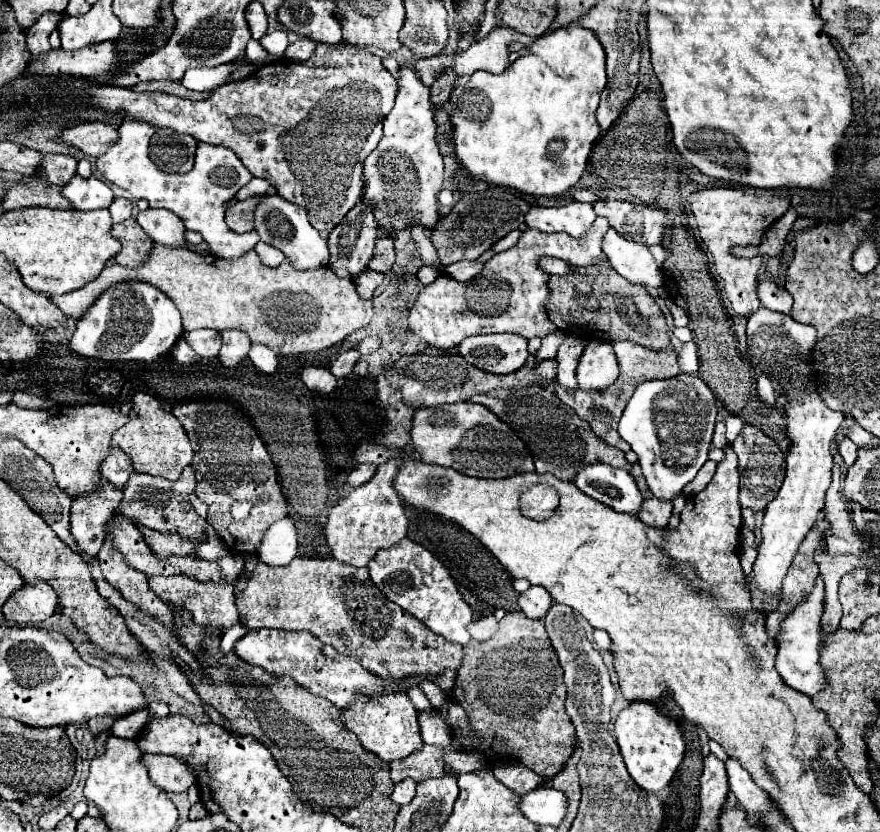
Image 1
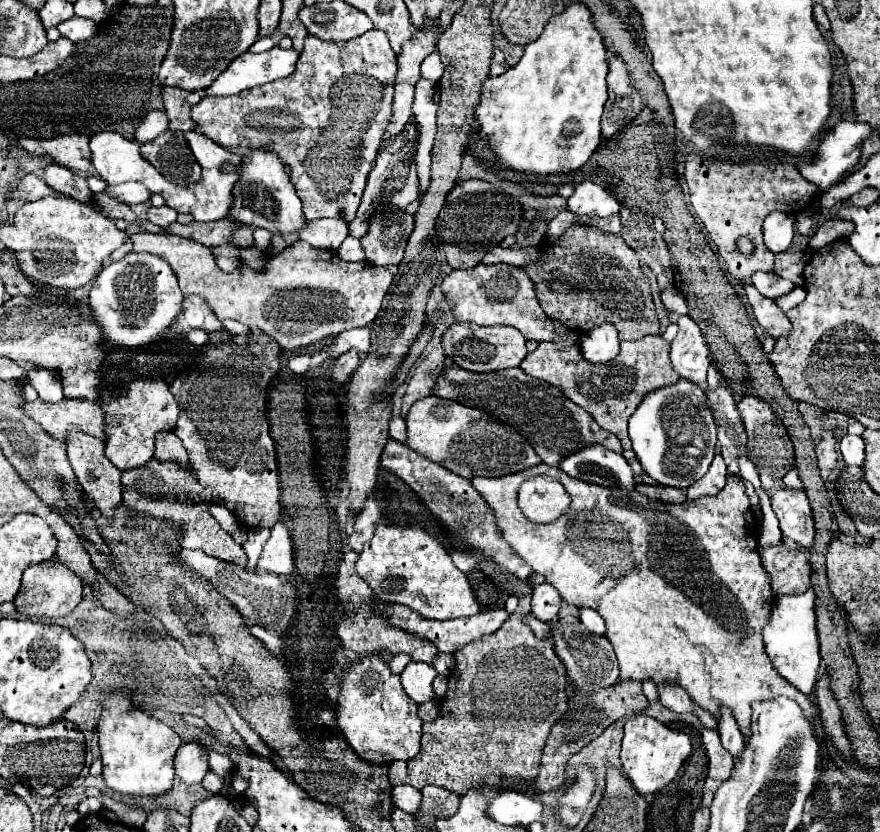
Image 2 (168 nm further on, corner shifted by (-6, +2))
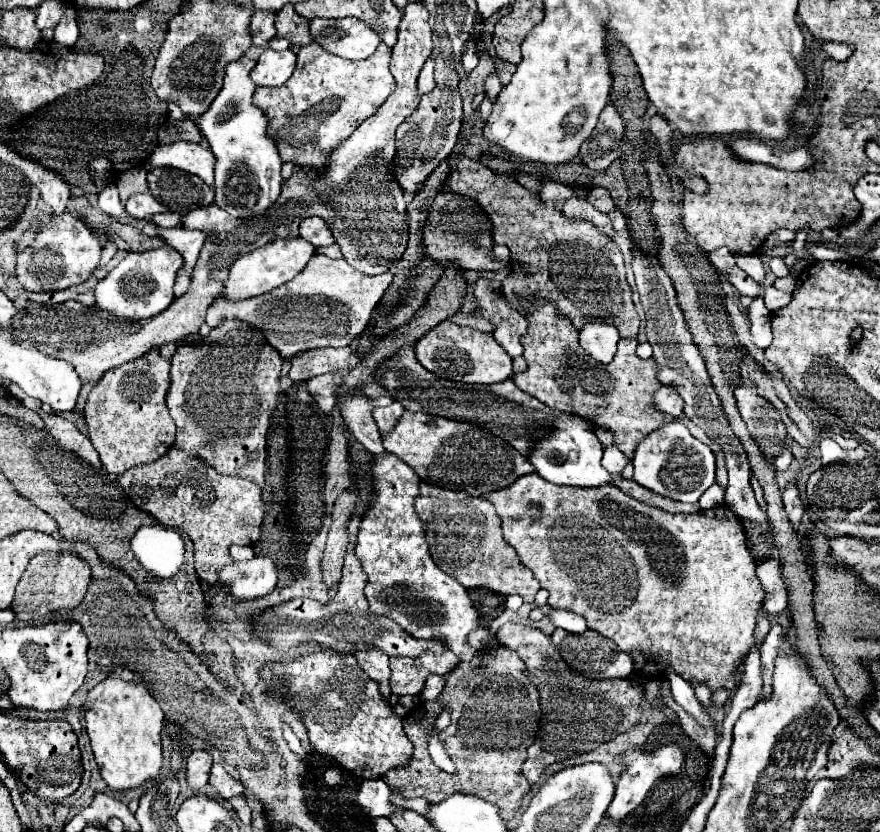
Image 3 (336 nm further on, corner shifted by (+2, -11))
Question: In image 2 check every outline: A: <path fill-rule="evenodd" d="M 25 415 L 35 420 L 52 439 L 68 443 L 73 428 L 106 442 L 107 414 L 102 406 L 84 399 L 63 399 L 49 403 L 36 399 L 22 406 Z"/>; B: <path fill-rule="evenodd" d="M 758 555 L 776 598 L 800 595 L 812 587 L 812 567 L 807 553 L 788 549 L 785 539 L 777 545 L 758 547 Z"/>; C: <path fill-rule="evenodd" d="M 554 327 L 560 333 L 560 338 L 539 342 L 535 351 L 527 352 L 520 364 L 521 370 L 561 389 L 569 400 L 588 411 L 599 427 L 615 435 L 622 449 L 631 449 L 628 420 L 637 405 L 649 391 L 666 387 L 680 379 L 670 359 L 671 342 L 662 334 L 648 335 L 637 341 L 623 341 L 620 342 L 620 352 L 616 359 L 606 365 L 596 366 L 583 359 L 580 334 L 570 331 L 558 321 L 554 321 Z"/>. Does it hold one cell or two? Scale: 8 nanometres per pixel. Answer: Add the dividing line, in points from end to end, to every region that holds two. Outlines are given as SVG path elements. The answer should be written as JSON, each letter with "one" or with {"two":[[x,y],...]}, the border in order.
{"A":"one","B":"one","C":"one"}

